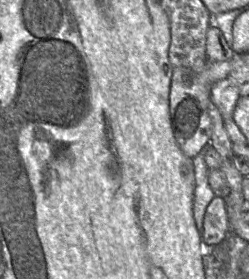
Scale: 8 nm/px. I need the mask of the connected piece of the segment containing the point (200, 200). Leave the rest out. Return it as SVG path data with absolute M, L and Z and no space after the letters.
M205 149L193 158L195 189L193 199L193 214L199 233L203 230L203 220L206 209L214 199L215 194L208 182L209 168L204 159Z

